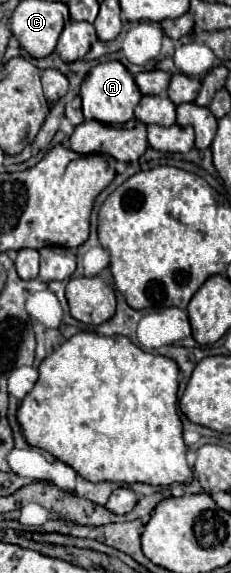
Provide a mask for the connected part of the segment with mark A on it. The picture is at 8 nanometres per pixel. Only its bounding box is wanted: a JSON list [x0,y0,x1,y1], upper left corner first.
[80,61,142,125]

